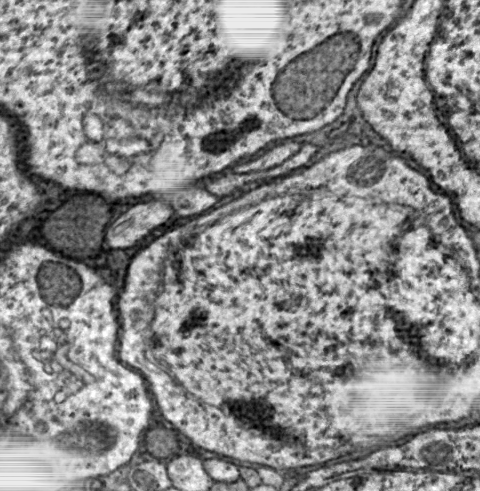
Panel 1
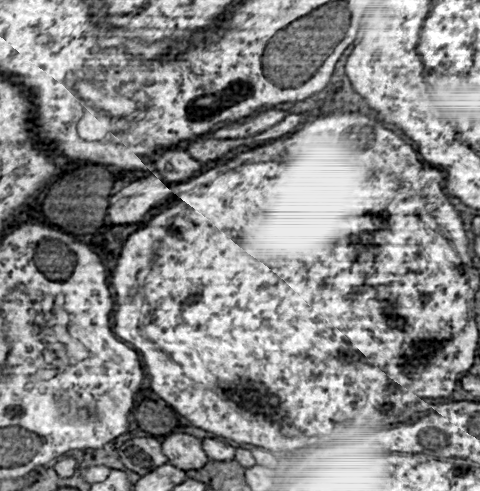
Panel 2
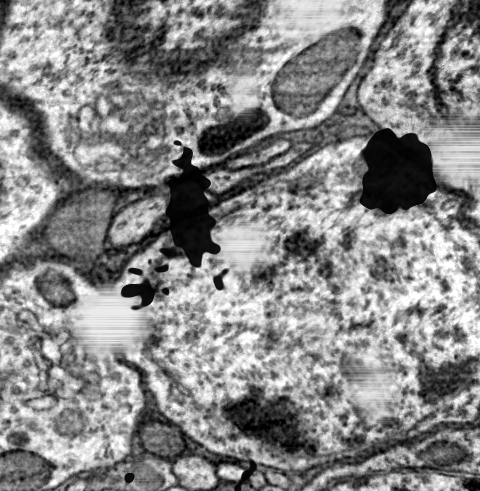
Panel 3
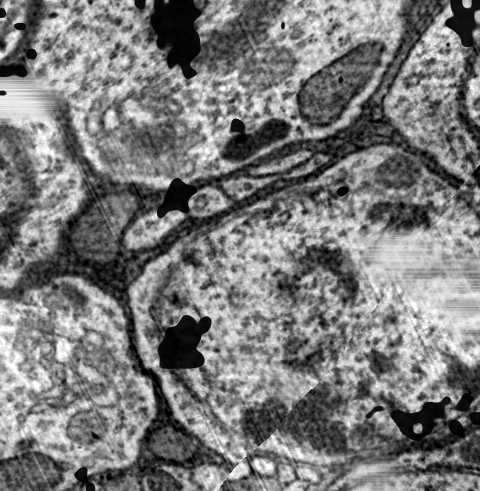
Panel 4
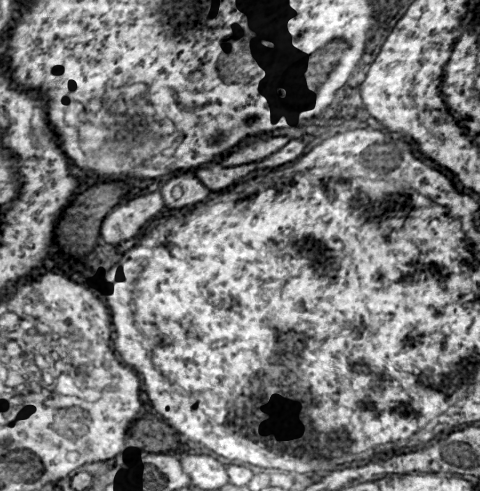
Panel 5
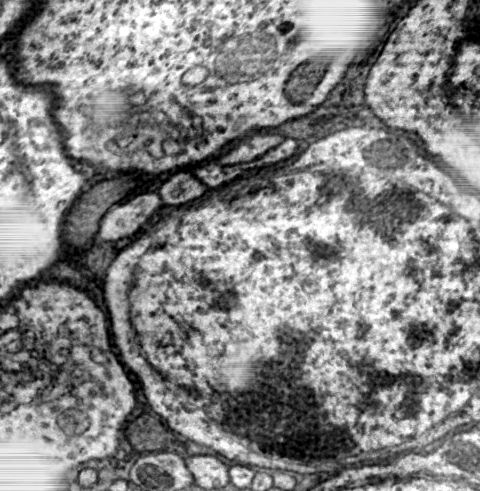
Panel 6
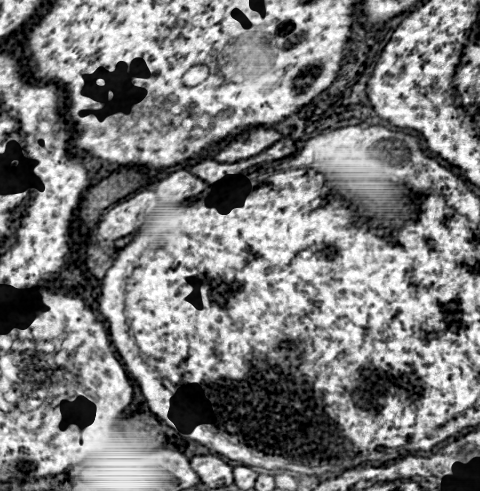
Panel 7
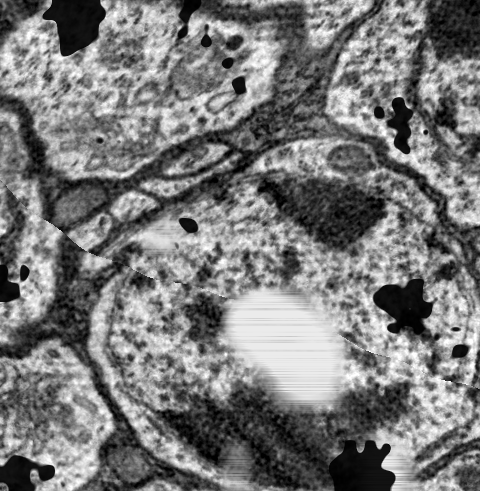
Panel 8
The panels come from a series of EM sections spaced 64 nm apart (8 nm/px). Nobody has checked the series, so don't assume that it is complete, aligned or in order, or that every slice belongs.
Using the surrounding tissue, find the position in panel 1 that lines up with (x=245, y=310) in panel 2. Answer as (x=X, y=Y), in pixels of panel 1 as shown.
(x=249, y=330)

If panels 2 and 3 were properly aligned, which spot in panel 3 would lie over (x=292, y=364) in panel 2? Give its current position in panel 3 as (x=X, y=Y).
(x=297, y=383)

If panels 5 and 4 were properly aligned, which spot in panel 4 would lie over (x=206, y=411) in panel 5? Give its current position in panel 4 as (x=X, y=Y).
(x=221, y=420)

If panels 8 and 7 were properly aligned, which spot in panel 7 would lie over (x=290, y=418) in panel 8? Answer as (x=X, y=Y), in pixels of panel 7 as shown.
(x=301, y=392)

